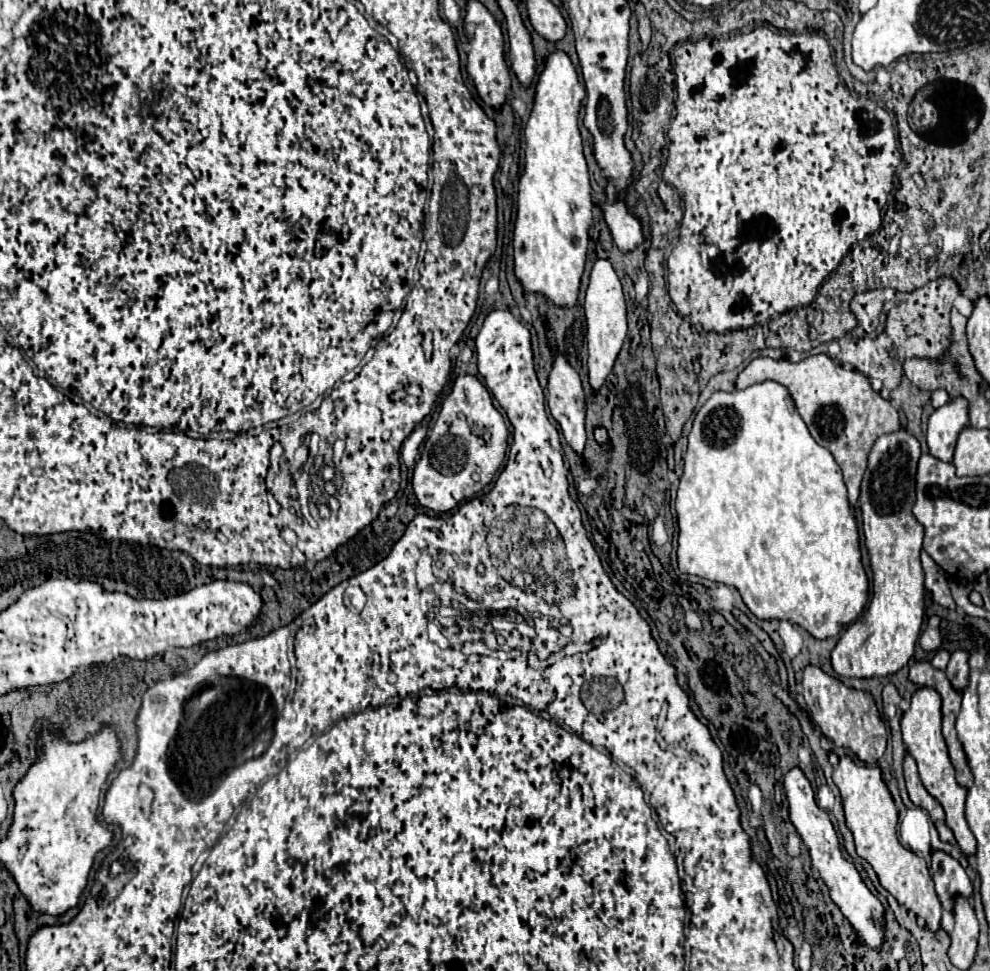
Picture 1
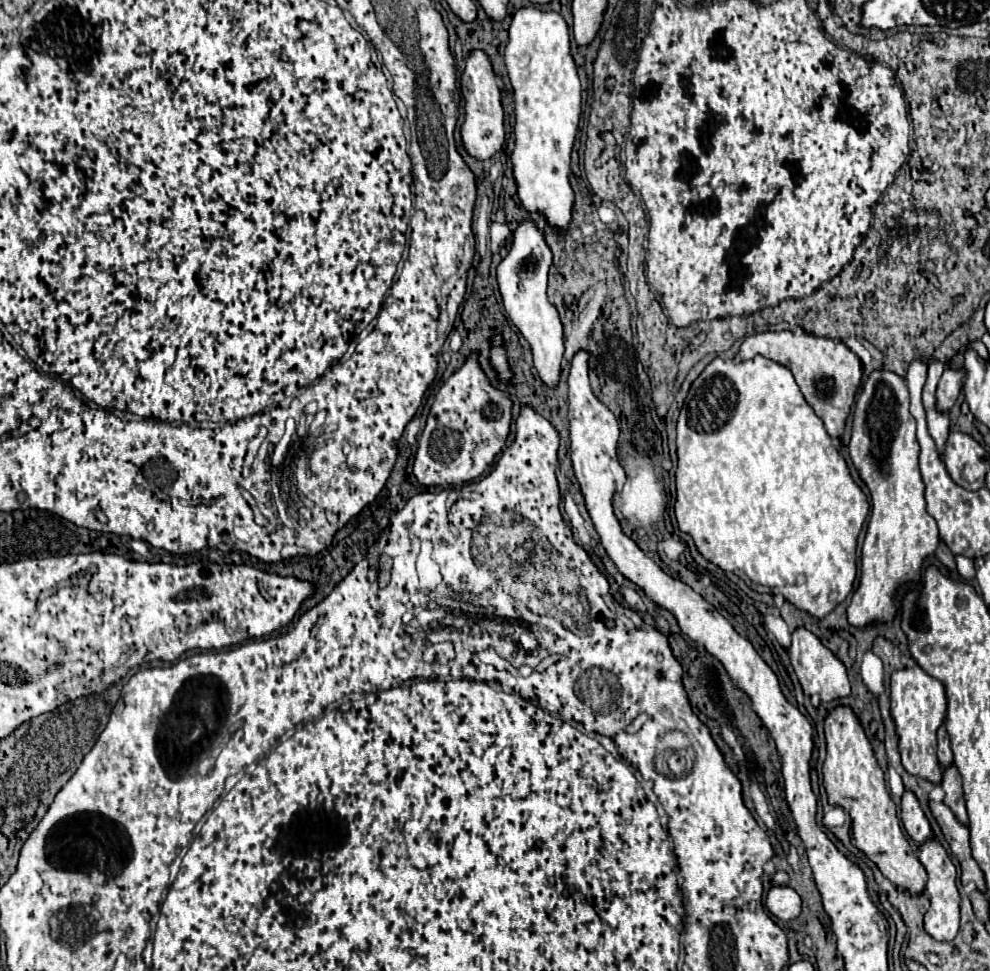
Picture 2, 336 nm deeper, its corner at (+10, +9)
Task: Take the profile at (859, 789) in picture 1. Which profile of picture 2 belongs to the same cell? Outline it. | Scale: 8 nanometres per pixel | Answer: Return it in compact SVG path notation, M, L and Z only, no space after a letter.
M837 705L825 717L825 739L827 759L823 765L823 785L829 803L843 807L853 819L851 843L861 849L893 885L911 893L921 893L927 885L927 873L901 831L897 807L887 791L883 771L877 765L873 747L851 707Z

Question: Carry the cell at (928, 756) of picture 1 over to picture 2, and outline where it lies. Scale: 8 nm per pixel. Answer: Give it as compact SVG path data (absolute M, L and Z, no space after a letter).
M921 667L899 669L891 675L891 715L897 725L899 753L903 767L921 779L941 783L943 769L937 761L937 729L941 727L947 711L945 687L935 677L927 675Z

